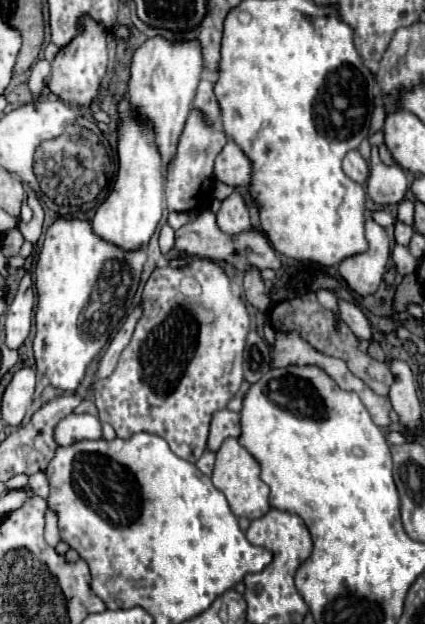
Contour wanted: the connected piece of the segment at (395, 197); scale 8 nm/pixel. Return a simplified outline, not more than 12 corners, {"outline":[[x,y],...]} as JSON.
{"outline":[[373,150],[369,198],[399,204],[409,186],[399,164],[383,164]]}

